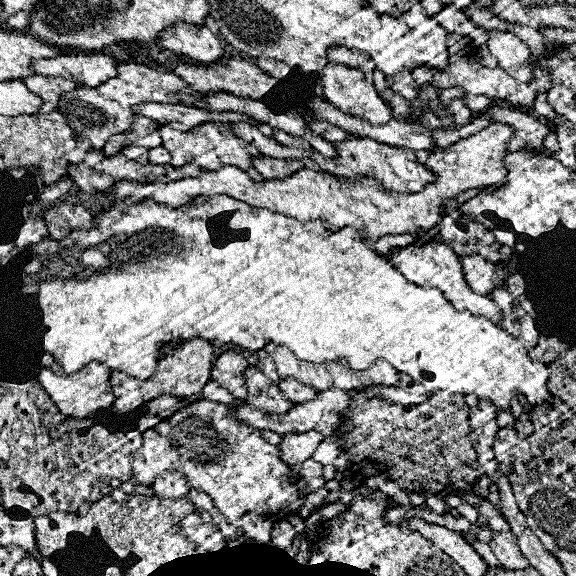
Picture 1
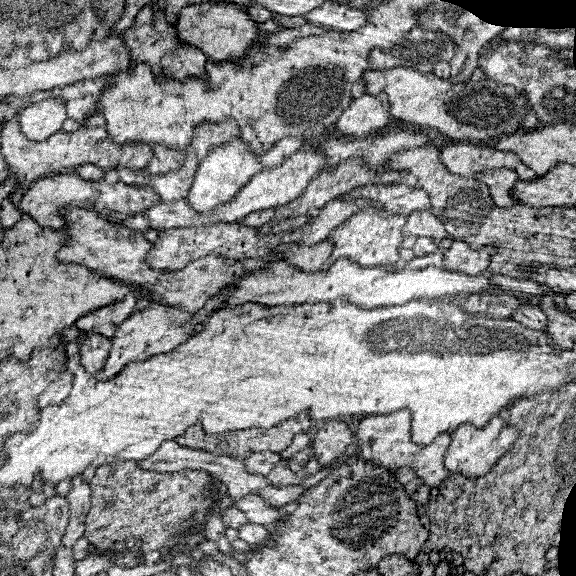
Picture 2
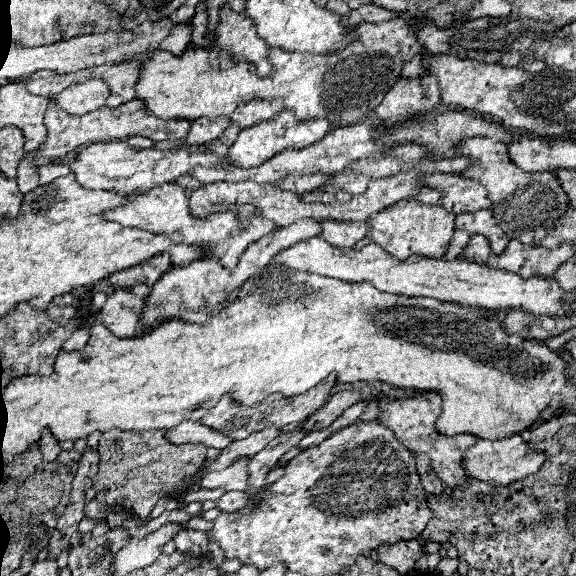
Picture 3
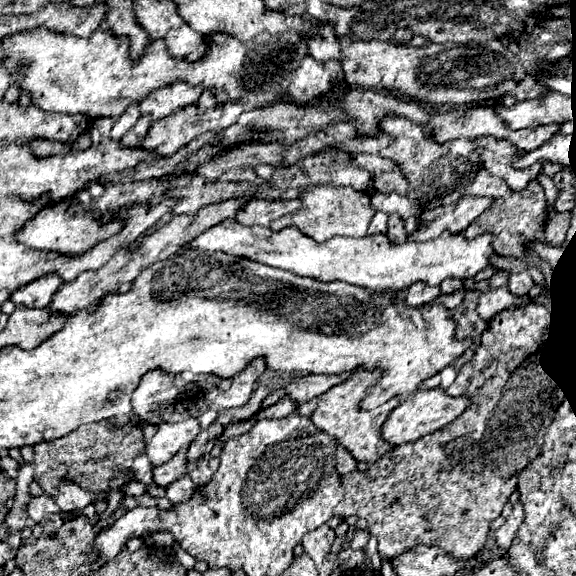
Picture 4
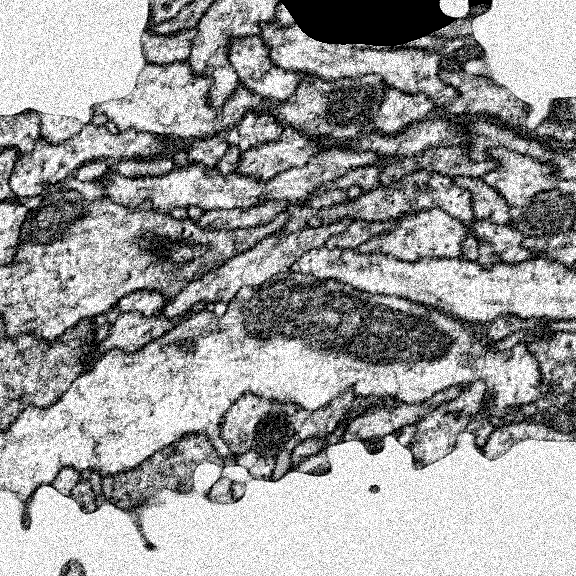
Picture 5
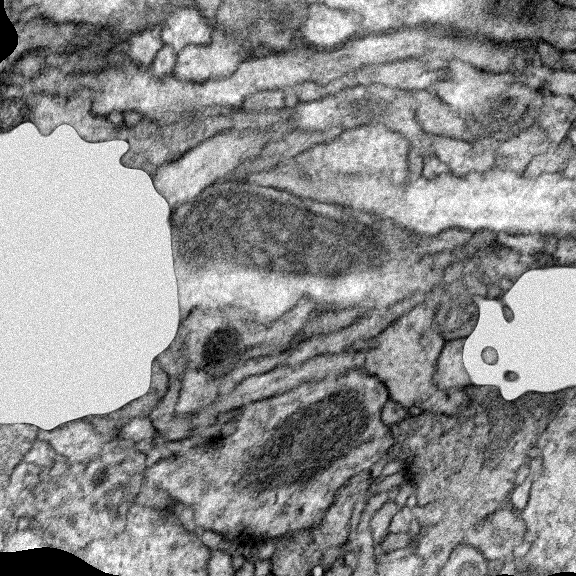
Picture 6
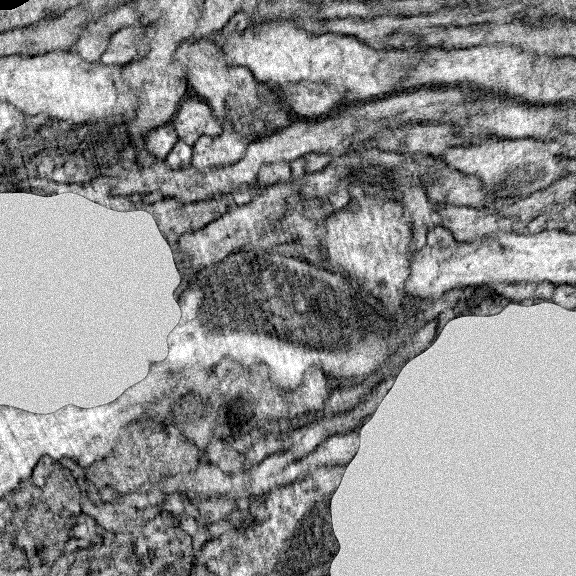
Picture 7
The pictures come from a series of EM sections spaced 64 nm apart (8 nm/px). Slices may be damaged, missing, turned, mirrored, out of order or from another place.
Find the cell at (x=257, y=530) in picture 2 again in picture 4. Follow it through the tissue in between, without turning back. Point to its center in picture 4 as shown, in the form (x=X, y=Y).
(x=183, y=488)

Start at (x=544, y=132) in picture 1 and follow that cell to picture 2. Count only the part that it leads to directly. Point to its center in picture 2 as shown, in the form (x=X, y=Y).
(x=44, y=202)

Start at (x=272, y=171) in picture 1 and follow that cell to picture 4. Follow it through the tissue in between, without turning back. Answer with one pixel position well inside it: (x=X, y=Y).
(x=261, y=211)

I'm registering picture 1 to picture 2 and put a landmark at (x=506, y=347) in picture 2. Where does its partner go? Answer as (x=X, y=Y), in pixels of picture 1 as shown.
(x=54, y=275)

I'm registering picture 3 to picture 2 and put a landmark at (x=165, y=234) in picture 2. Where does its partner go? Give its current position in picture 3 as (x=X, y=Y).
(x=201, y=188)

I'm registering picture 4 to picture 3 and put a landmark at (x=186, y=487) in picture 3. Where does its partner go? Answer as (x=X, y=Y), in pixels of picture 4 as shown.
(x=139, y=481)

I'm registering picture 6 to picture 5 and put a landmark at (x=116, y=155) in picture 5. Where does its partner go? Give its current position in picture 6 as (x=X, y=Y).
(x=54, y=46)

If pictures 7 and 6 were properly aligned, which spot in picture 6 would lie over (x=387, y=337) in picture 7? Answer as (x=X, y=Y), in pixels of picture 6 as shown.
(x=379, y=265)

